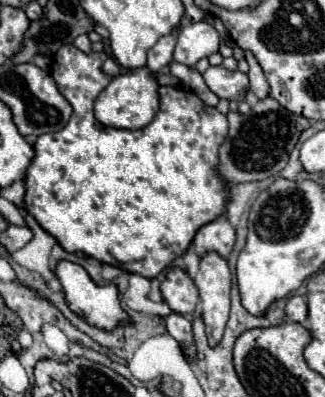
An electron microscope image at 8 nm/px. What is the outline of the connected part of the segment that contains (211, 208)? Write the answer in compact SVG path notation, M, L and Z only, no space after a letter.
M71 43L55 53L51 75L59 93L71 103L73 112L67 127L57 133L39 135L35 157L25 177L25 205L27 213L31 213L65 251L85 253L101 263L155 279L175 257L181 257L189 249L201 223L211 223L217 215L227 213L229 191L221 187L221 179L217 179L213 171L217 171L219 147L225 141L229 125L225 115L205 105L193 91L159 87L161 109L149 125L135 131L101 127L93 117L93 103L109 83L109 75L101 69L105 59L105 53L85 55Z

